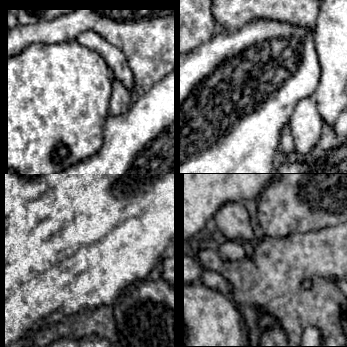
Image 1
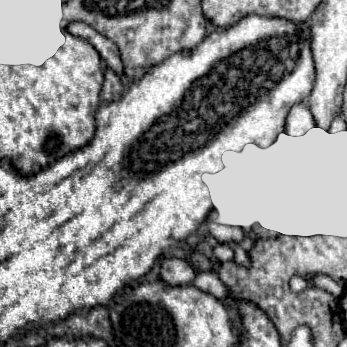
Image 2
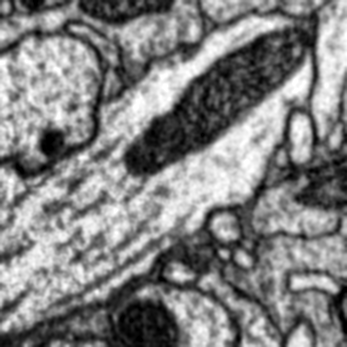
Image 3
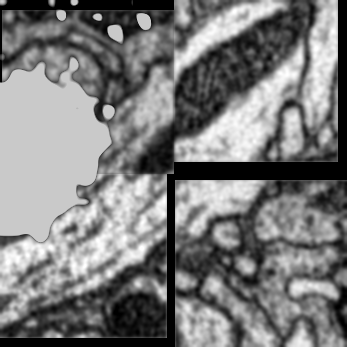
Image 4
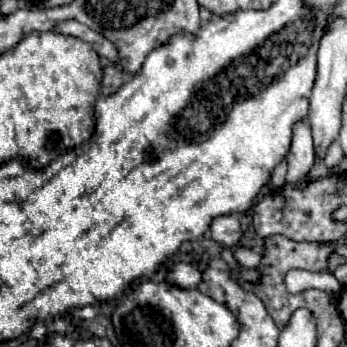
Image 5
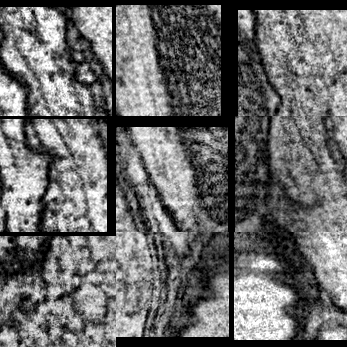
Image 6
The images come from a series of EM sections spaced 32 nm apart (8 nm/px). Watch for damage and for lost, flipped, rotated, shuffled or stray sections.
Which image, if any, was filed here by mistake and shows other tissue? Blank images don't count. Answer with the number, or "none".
6

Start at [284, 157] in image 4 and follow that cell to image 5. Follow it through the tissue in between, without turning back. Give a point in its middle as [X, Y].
[301, 159]

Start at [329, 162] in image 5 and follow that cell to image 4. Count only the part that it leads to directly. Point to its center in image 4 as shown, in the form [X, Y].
[326, 136]

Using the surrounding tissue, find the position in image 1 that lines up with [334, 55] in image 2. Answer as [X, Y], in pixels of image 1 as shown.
[340, 54]

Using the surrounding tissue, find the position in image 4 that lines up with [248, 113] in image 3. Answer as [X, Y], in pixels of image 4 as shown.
[239, 101]

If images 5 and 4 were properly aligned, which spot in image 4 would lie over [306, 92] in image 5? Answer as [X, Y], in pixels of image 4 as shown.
[297, 80]

